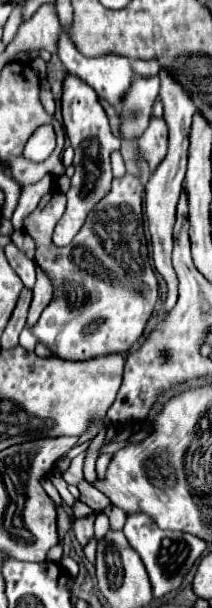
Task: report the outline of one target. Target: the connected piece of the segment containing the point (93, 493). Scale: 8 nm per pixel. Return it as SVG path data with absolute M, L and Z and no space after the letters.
M83 479L83 481L81 481L77 487L79 487L79 491L81 491L81 497L79 497L79 499L81 499L83 503L87 503L87 505L89 505L89 507L91 507L95 513L103 511L103 509L105 509L105 507L111 503L111 501L109 501L109 499L107 499L107 497L105 497L101 491L99 491L99 489L91 487L91 485L89 485L85 479Z

